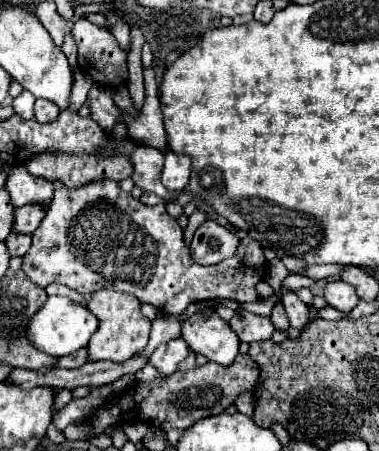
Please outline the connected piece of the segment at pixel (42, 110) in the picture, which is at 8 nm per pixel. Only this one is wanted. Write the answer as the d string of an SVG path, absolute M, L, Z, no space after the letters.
M37 99L35 103L35 119L39 123L51 123L59 117L59 107L55 103L49 103L47 99Z

